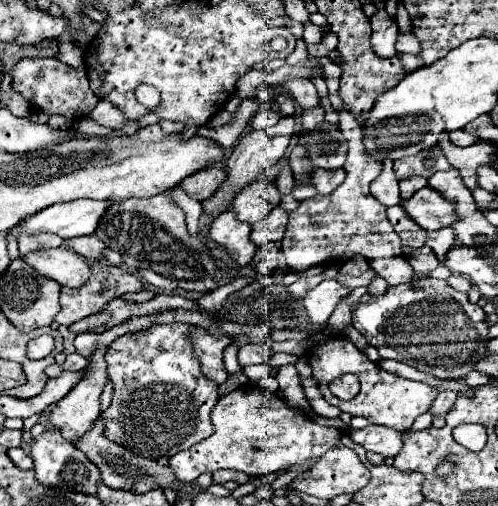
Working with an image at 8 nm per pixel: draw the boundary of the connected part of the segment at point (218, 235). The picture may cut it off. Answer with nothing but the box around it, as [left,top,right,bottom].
[208,211,258,265]

